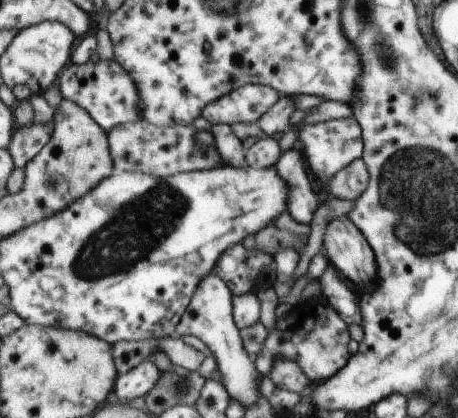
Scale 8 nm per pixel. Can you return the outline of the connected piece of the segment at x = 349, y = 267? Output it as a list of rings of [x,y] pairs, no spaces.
[[[347,215],[333,218],[327,224],[327,230],[323,237],[323,254],[329,260],[330,266],[336,268],[340,275],[351,282],[352,288],[360,295],[365,290],[373,290],[377,284],[377,276],[380,275],[380,266],[372,245]]]

